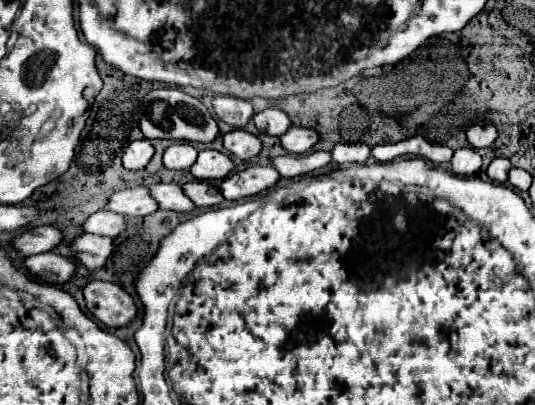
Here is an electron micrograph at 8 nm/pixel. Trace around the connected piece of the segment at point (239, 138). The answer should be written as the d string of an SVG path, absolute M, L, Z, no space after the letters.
M234 129L234 131L226 133L222 139L224 139L226 151L234 153L236 157L240 157L244 161L258 157L262 151L262 139L244 129Z

